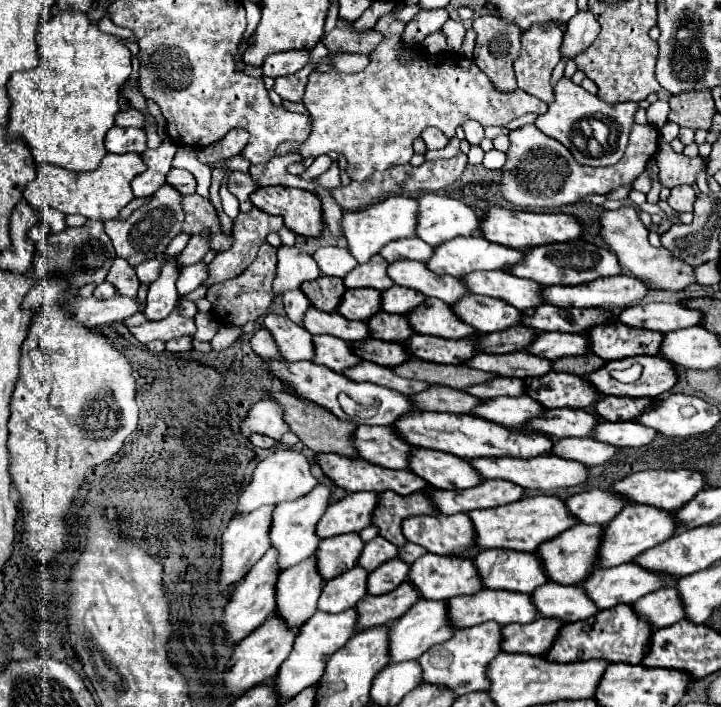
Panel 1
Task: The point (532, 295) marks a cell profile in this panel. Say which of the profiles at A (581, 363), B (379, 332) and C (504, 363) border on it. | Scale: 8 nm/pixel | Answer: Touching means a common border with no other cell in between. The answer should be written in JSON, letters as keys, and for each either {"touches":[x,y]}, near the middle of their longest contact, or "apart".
{"A":"apart","B":"apart","C":"apart"}

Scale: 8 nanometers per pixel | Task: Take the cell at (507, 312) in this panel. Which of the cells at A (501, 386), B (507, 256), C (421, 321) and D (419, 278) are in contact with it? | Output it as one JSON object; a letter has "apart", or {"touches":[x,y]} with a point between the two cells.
{"A":"apart","B":"apart","C":{"touches":[463,320]},"D":{"touches":[461,298]}}

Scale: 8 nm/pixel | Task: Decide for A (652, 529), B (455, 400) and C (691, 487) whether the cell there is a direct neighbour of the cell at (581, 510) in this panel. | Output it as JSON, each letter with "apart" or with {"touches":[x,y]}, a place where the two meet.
{"A":{"touches":[618,513]},"B":"apart","C":{"touches":[621,495]}}

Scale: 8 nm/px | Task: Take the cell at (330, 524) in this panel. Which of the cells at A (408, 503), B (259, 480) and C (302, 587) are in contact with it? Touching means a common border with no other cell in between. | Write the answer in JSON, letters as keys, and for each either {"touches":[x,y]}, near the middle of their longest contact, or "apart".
{"A":{"touches":[374,509]},"B":"apart","C":"apart"}

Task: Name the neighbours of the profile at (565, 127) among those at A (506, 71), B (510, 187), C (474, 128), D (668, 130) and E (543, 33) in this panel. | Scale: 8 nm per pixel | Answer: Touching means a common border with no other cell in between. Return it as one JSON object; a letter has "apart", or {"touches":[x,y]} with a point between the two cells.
{"A":"apart","B":{"touches":[571,152]},"C":"apart","D":"apart","E":{"touches":[553,93]}}

